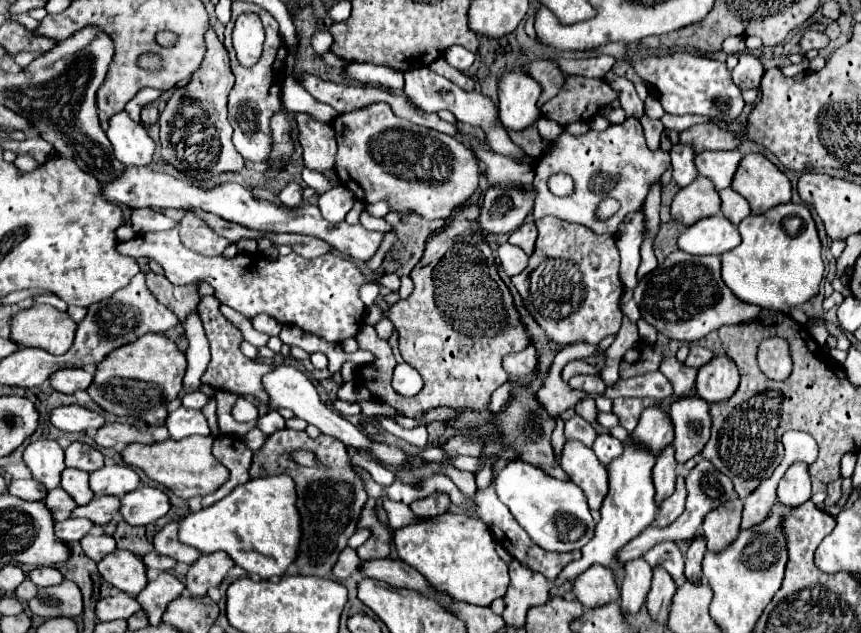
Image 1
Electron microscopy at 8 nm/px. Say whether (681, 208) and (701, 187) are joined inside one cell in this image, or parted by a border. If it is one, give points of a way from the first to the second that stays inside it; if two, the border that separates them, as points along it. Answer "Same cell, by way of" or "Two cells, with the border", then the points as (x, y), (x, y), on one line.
Same cell, by way of (687, 193)

